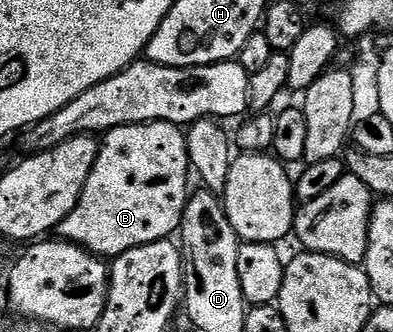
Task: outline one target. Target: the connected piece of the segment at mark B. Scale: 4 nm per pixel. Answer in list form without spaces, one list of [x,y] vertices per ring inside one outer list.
[[[139,122],[107,131],[78,204],[59,224],[59,237],[105,260],[142,244],[171,239],[179,231],[190,197],[184,135],[172,122]]]

